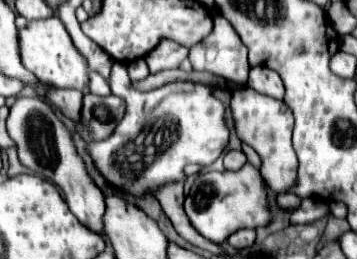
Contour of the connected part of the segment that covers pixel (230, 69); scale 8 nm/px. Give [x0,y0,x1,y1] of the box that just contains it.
[188,17,248,85]

